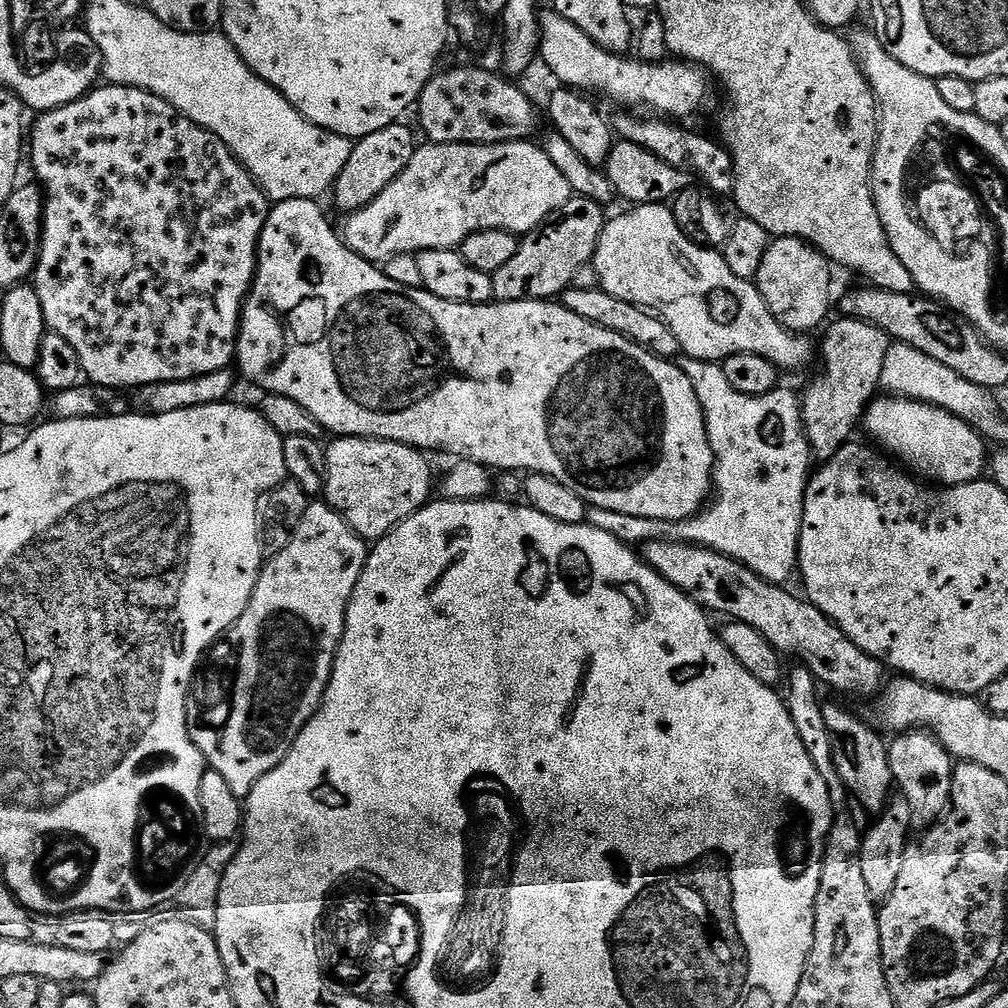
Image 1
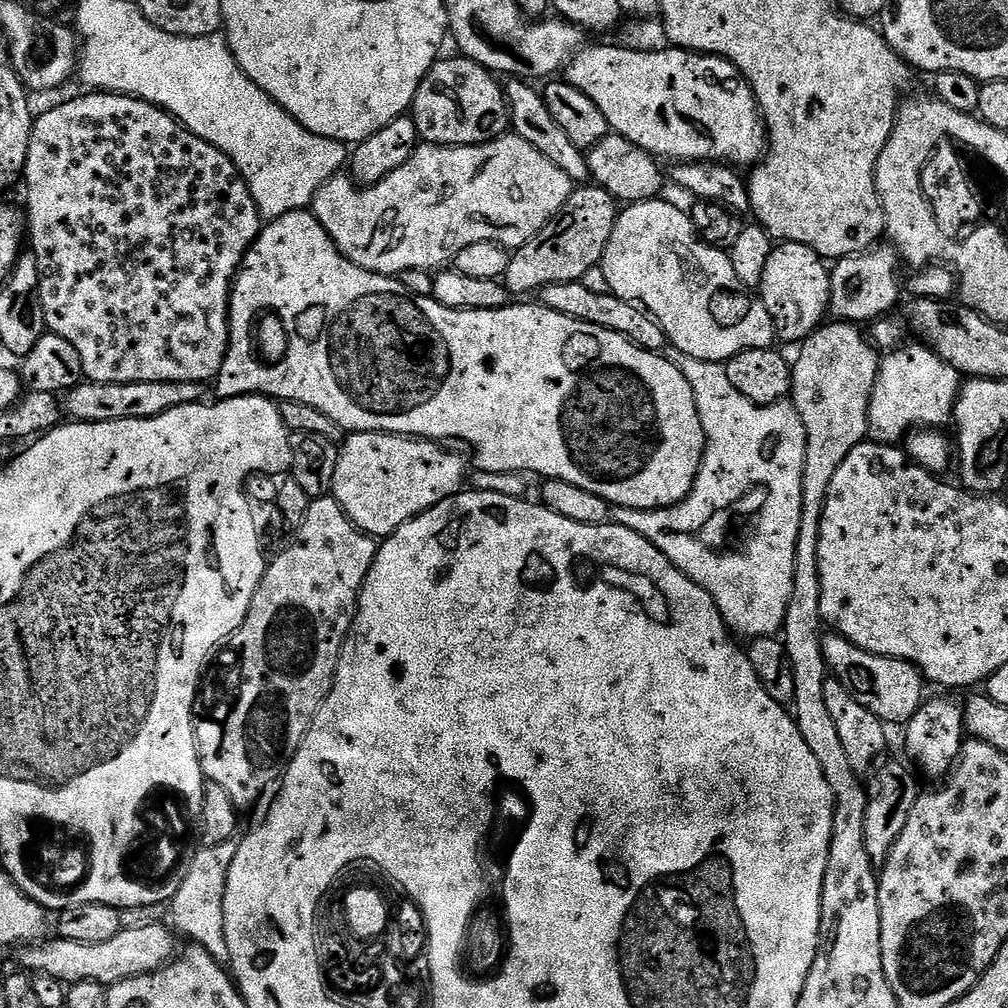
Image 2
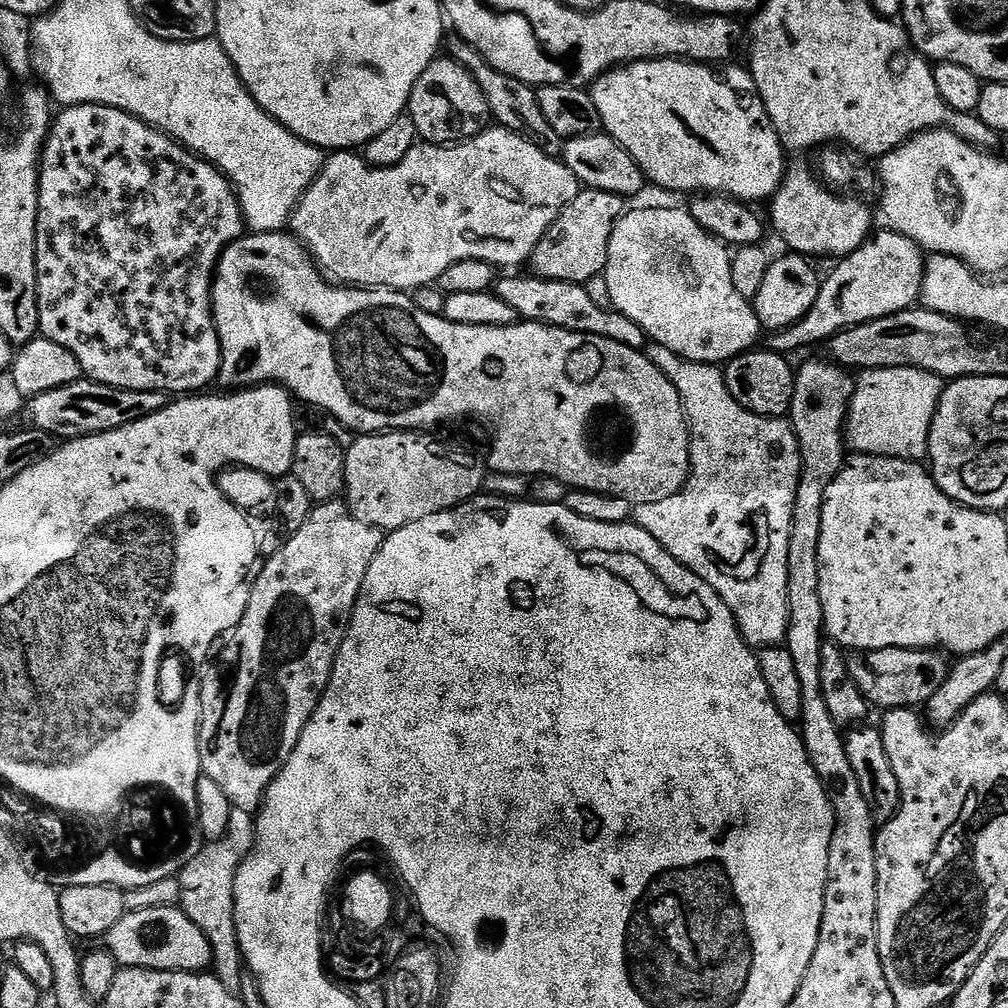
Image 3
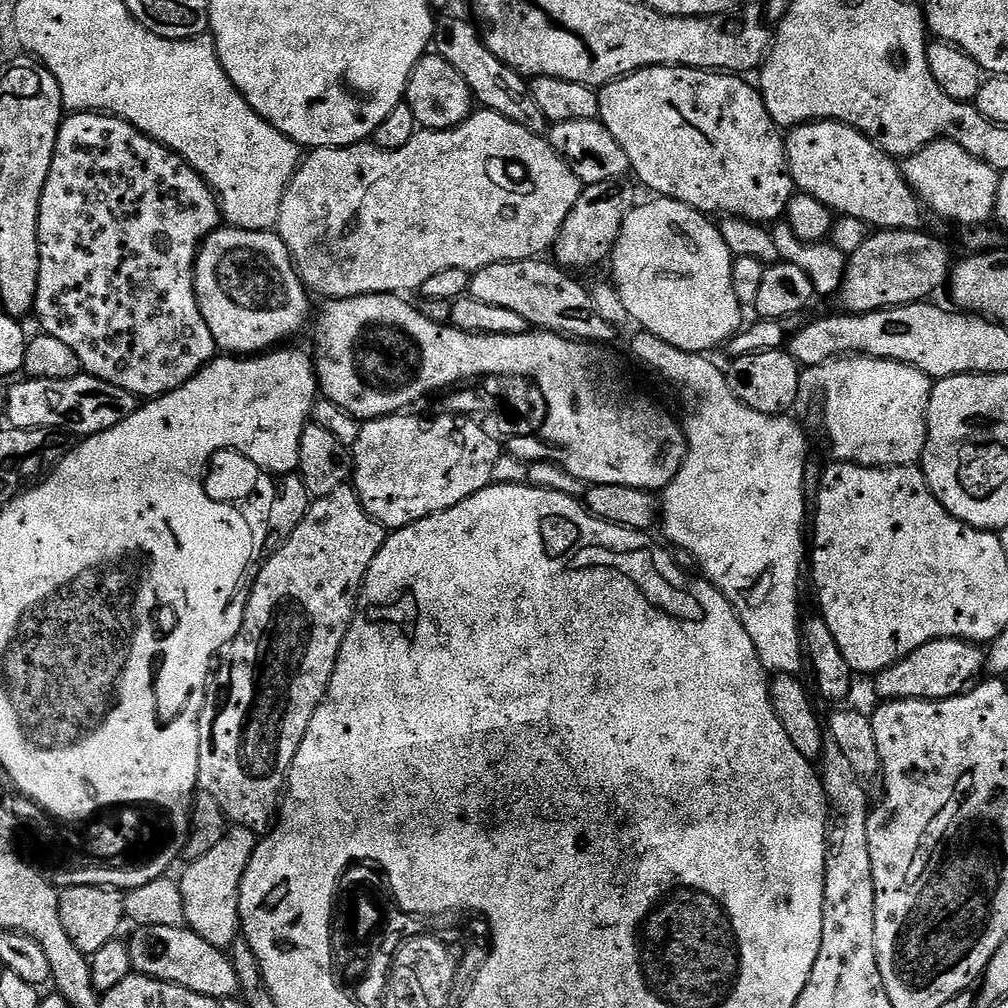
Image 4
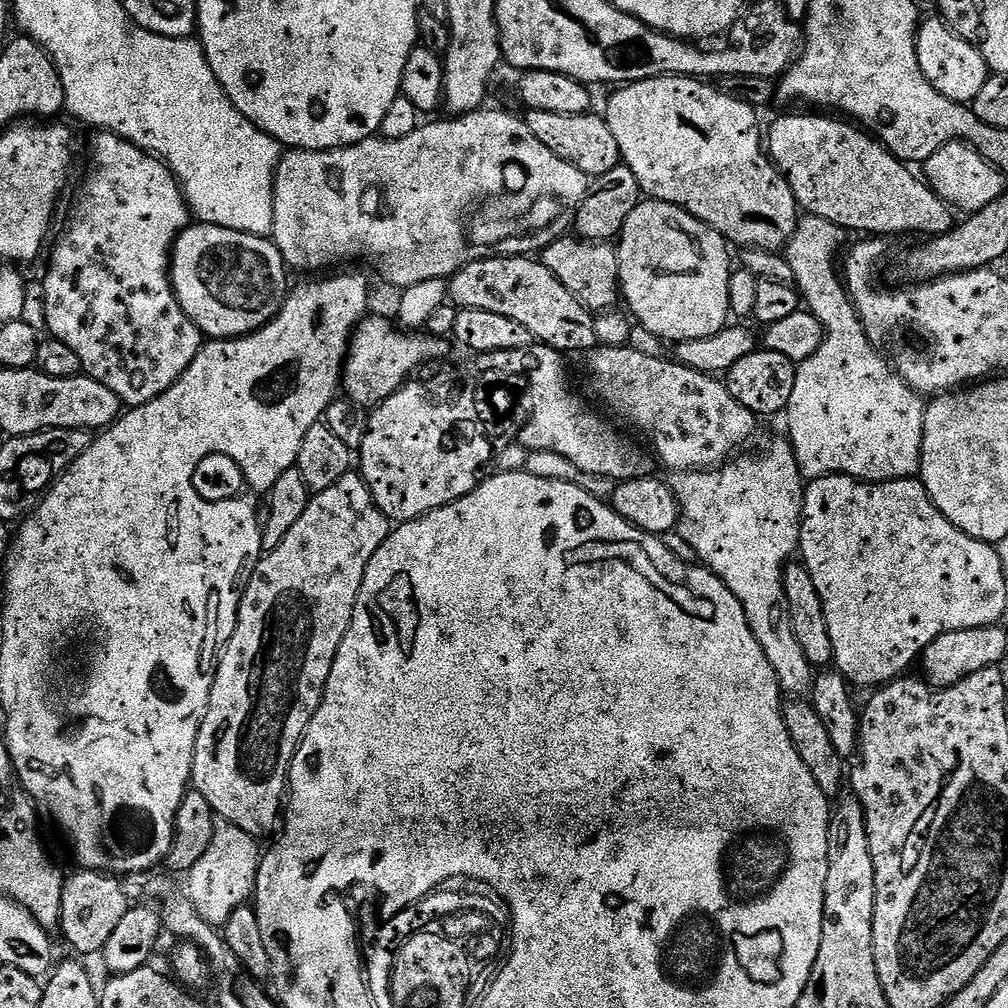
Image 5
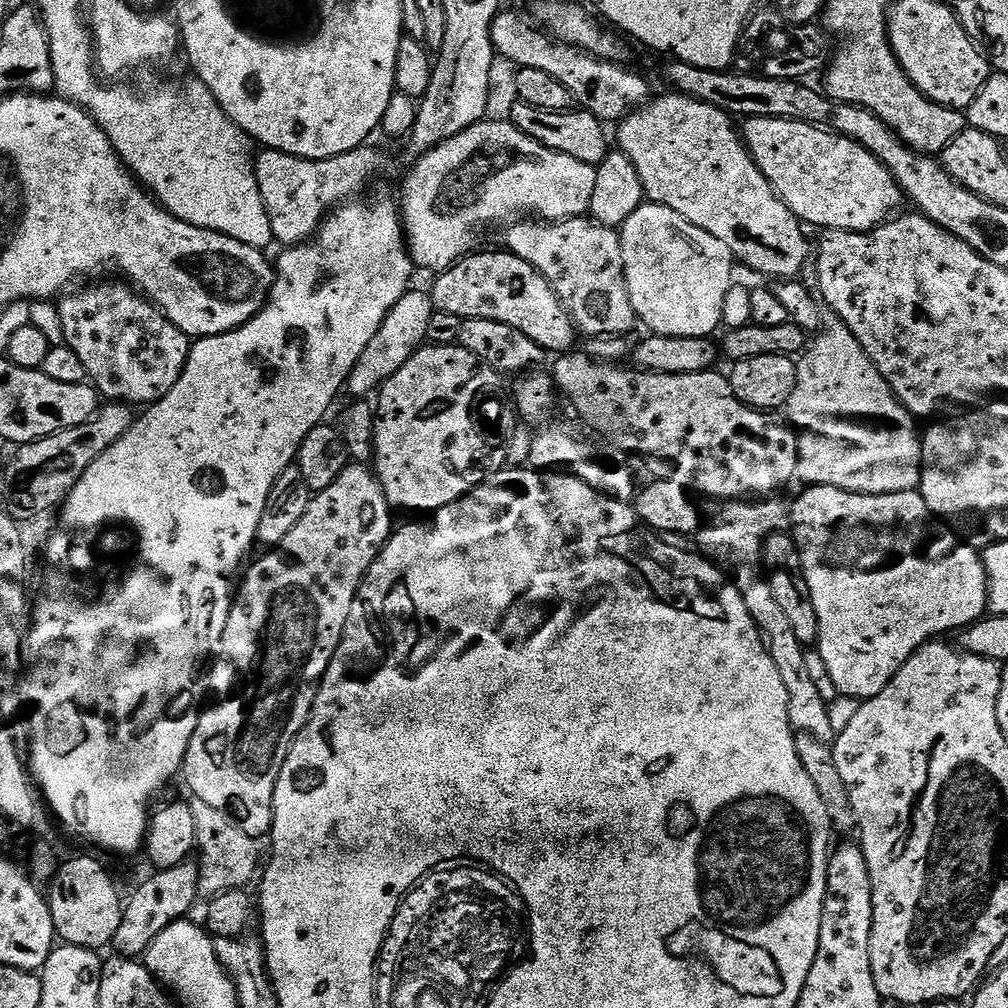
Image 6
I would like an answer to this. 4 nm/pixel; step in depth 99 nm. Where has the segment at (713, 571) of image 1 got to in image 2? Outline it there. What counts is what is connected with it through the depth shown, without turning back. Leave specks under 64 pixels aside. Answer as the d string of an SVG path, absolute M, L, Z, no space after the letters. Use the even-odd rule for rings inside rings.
M828 634L823 637L822 654L831 679L842 682L842 686L846 686L850 694L854 694L854 702L866 706L866 710L870 710L870 714L883 720L885 725L906 725L926 700L926 681L920 669L915 668L910 662L867 652L839 634Z

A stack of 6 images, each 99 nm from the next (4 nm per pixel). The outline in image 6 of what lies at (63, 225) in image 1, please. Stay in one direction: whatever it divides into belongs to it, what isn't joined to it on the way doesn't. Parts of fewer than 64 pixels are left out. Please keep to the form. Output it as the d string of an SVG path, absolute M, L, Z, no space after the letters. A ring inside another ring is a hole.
M92 282L89 283L92 284L89 288L84 288L81 292L69 291L59 297L63 343L70 350L74 350L74 354L78 354L82 366L86 366L88 371L88 380L105 401L123 402L129 406L154 404L178 382L188 361L190 338L185 332L178 330L178 326L174 326L174 322L170 322L170 318L166 318L164 313L137 289L124 282L100 283L104 282Z

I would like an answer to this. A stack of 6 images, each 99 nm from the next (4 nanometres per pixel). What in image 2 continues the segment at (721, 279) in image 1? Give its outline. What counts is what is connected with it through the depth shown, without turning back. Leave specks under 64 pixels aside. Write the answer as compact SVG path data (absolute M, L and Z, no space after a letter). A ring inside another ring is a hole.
M664 198L627 205L617 215L610 242L604 251L602 267L612 295L631 304L639 304L644 311L660 321L671 347L682 350L690 358L727 362L731 356L746 350L770 348L777 343L776 327L760 301L759 295L738 282L732 257L723 248L711 248L700 239L692 217L687 211L667 204Z

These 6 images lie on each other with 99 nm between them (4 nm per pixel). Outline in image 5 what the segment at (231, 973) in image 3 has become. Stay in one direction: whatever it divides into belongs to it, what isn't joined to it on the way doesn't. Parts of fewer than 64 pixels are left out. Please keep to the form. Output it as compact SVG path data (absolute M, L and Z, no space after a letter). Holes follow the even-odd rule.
M224 822L217 827L210 850L206 850L206 854L202 854L202 858L198 858L198 862L194 862L194 866L186 873L186 895L194 910L206 918L206 922L222 926L234 910L245 907L253 899L262 855L260 844L257 837L246 834L246 830L233 824Z

